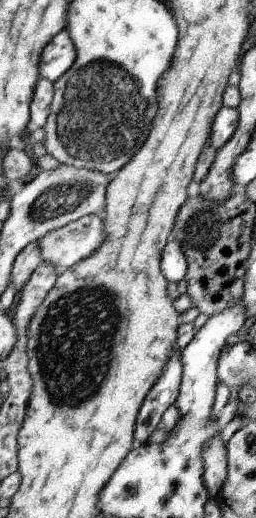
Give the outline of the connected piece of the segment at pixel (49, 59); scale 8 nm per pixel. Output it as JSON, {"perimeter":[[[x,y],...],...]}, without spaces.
{"perimeter":[[[59,32],[43,50],[39,62],[39,77],[51,83],[57,82],[73,64],[76,51],[69,32]]]}

